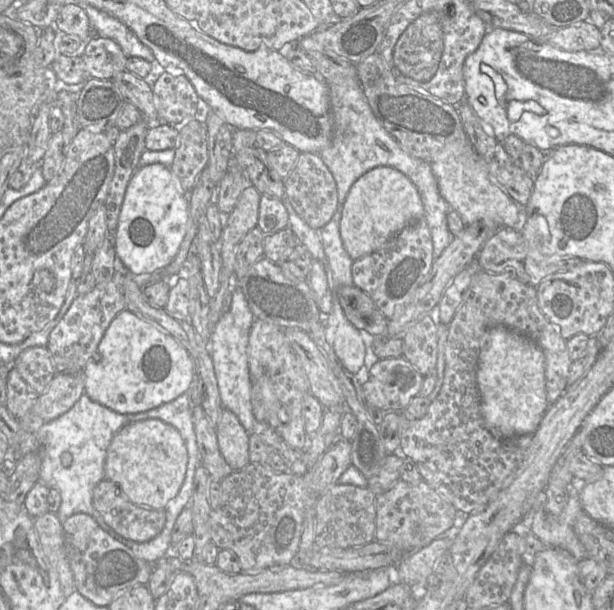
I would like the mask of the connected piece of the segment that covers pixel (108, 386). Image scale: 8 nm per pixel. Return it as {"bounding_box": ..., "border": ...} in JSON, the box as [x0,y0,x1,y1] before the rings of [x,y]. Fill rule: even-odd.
{"bounding_box":[84,309,194,413],"border":[[[124,309],[106,329],[97,354],[84,366],[85,394],[118,413],[137,413],[159,407],[186,393],[194,378],[194,363],[172,336]]]}

